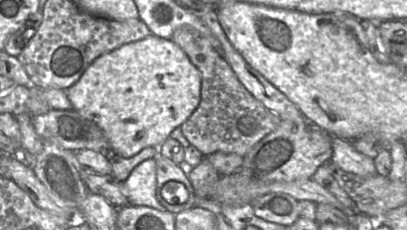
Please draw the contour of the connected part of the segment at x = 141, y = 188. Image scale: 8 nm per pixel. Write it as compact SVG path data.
M150 158L140 163L121 183L128 205L149 206L165 211L156 196L156 183L156 161Z

